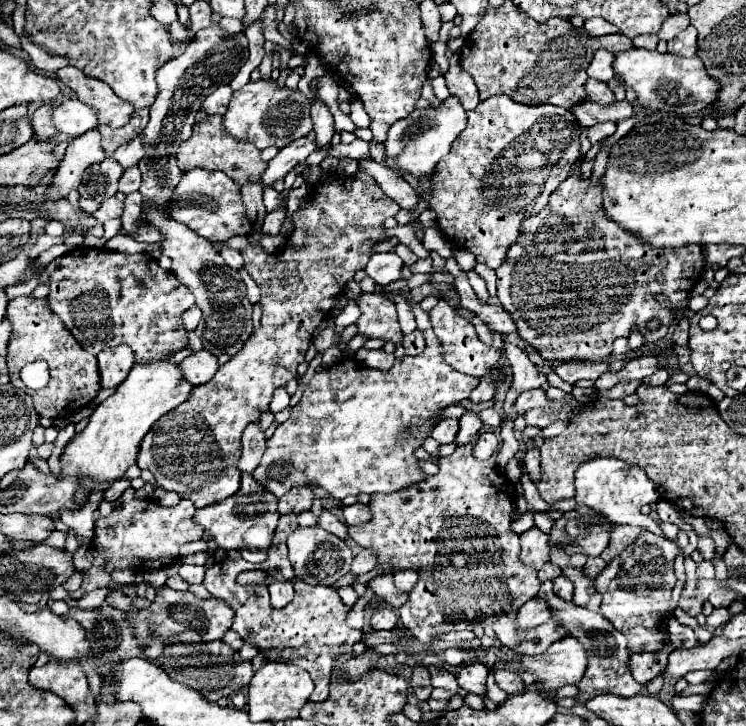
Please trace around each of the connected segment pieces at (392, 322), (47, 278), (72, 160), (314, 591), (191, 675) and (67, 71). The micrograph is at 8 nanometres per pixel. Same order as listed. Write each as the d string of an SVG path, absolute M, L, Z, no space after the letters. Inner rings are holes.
M362 293L358 299L358 307L362 311L358 319L358 333L368 335L370 339L384 339L392 343L402 341L402 331L396 319L396 305L378 295L378 293Z
M78 247L54 259L42 273L34 267L28 283L6 287L6 297L30 295L38 285L50 287L50 307L72 331L76 341L80 341L82 349L92 355L126 343L134 349L136 363L148 363L184 349L188 343L182 313L194 305L194 297L170 271L164 271L156 259L146 253L128 255L110 249Z
M88 131L68 143L66 155L62 159L60 169L56 171L50 189L46 191L48 197L60 199L66 197L72 189L78 189L82 183L82 173L96 161L106 159L106 153L100 145L100 133Z
M282 515L278 521L278 527L276 527L276 535L280 533L280 537L274 537L276 541L268 549L270 557L264 563L252 565L242 559L226 557L206 569L204 587L210 591L210 595L216 595L216 597L228 601L228 605L232 605L232 609L236 611L232 629L242 635L244 643L258 645L262 649L262 653L268 655L270 661L302 665L316 685L310 701L322 703L328 699L330 673L332 673L332 665L334 665L336 657L342 653L354 653L352 647L354 647L354 643L360 641L362 631L352 629L344 623L350 607L342 603L342 599L338 597L338 593L332 587L324 587L324 589L312 587L294 577L292 565L288 561L286 537L296 527L298 527L296 515ZM276 567L278 567L276 575L282 575L280 579L284 579L284 581L294 581L294 591L296 591L294 601L290 601L284 609L274 609L270 605L266 583L264 585L240 585L236 581L240 571L266 571L266 569L276 569Z
M170 651L164 653L154 661L160 669L164 669L174 681L180 681L208 697L210 703L216 703L220 697L230 697L242 687L246 687L254 675L252 663L238 659L236 653L234 663L226 665L212 665L212 667L186 667L186 669L170 669Z
M70 65L68 67L62 67L58 73L62 83L66 83L82 103L90 105L96 113L98 113L98 119L100 123L104 125L110 125L110 127L124 127L132 113L136 111L132 107L132 103L120 99L108 85L104 85L102 81L96 81L96 79L90 79L90 77L84 77L84 73L80 73L80 69L72 69Z

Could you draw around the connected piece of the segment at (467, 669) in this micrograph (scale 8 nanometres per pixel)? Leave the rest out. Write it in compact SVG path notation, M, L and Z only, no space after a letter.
M470 663L464 665L458 673L458 685L462 689L466 689L468 693L474 695L482 695L486 697L486 675L488 675L488 667L482 663Z

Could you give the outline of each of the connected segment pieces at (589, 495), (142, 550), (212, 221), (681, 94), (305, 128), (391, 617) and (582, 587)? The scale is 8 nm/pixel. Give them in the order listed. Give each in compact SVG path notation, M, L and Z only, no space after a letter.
M594 457L584 461L576 471L576 501L586 503L590 509L602 513L612 525L636 525L649 530L655 535L666 537L658 523L640 512L646 503L658 501L658 491L648 475L622 459L616 457Z
M128 489L118 501L122 503L122 507L114 509L108 517L98 519L92 539L94 553L108 555L108 573L112 573L114 569L156 571L168 567L178 559L180 547L184 543L202 539L202 527L194 523L196 507L188 499L182 499L176 507L162 507L160 503L148 499L136 499L134 489Z
M192 169L184 173L182 181L176 185L166 205L166 213L170 215L170 219L184 223L186 227L190 227L194 233L202 235L208 241L220 241L252 233L252 221L248 219L246 209L242 205L240 187L234 181L230 181L230 177L222 171Z
M628 49L616 53L614 71L620 73L628 87L638 93L638 103L646 109L666 111L674 115L698 115L704 109L712 107L718 93L720 83L708 75L700 57L676 57L672 53L644 51L644 49Z
M250 81L240 91L234 91L228 111L224 115L224 127L236 139L248 139L258 149L266 149L270 145L282 149L288 143L308 135L312 131L310 119L310 101L298 89L280 87L276 81Z
M382 607L378 611L374 611L374 617L372 617L372 629L386 629L386 631L392 631L398 623L398 617L392 609L388 607Z
M566 565L562 569L562 575L568 577L572 583L574 583L574 603L584 607L584 609L590 609L590 611L598 611L600 609L600 593L596 591L594 587L594 581L588 579L584 575L584 567L572 567L572 565Z

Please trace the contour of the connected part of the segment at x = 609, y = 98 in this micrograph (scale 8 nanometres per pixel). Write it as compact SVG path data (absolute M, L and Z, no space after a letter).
M588 79L586 93L588 93L588 101L598 103L598 105L612 105L616 101L614 93L608 89L608 85L602 81L596 81L596 79Z

